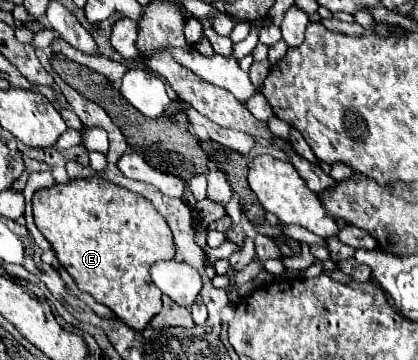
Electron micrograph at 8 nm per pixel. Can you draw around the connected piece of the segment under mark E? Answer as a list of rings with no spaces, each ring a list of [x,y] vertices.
[[[93,176],[37,190],[33,194],[33,216],[79,290],[109,306],[129,328],[143,330],[161,310],[161,292],[153,286],[149,268],[157,260],[171,260],[175,244],[171,228],[151,202]]]

